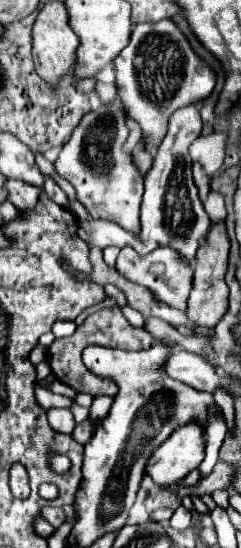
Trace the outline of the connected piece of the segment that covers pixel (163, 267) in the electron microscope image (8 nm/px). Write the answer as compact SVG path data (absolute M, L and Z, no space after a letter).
M125 246L125 248L121 248L121 254L117 258L117 270L127 280L149 288L159 302L185 312L185 304L187 304L187 298L189 298L189 292L191 292L191 282L193 282L193 268L177 250L157 248L147 256L139 256L133 248Z

